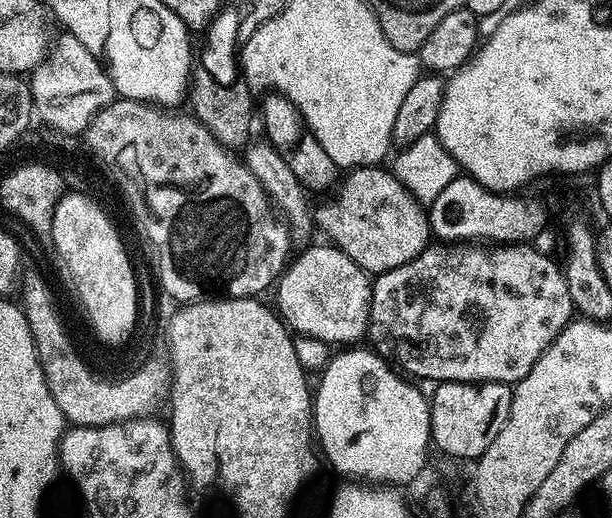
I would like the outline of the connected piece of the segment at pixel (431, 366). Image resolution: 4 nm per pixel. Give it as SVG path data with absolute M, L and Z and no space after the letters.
M512 244L510 246L495 246L492 247L490 250L492 252L486 252L486 247L483 246L471 246L468 252L449 252L447 249L448 247L445 246L429 246L427 249L423 251L417 258L413 258L409 262L405 262L405 266L397 266L393 270L389 270L388 272L380 272L378 275L374 277L373 283L371 285L371 309L369 310L369 318L367 319L367 335L366 339L368 341L371 340L370 347L373 349L375 347L375 352L379 356L384 356L387 361L390 362L392 365L398 366L408 377L416 378L415 376L420 376L423 380L431 380L430 382L442 382L444 380L462 380L464 382L490 382L492 384L509 384L509 385L516 385L519 383L521 378L525 378L525 374L529 374L529 370L533 370L533 366L537 362L537 358L541 358L541 354L549 345L554 342L557 338L557 334L560 330L570 324L573 319L573 305L571 299L569 298L569 290L567 289L567 283L563 278L563 272L560 268L558 263L554 264L553 261L550 260L547 256L542 256L541 253L535 249L535 246L528 246L527 244Z

